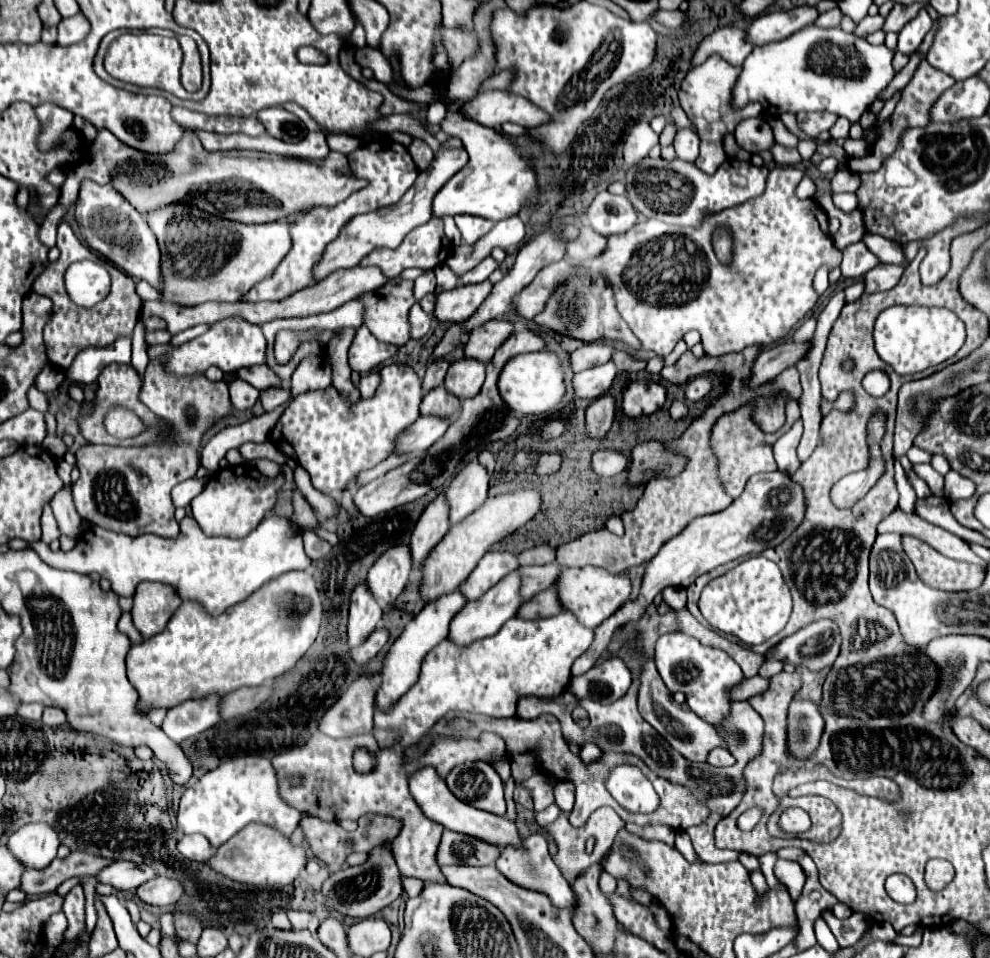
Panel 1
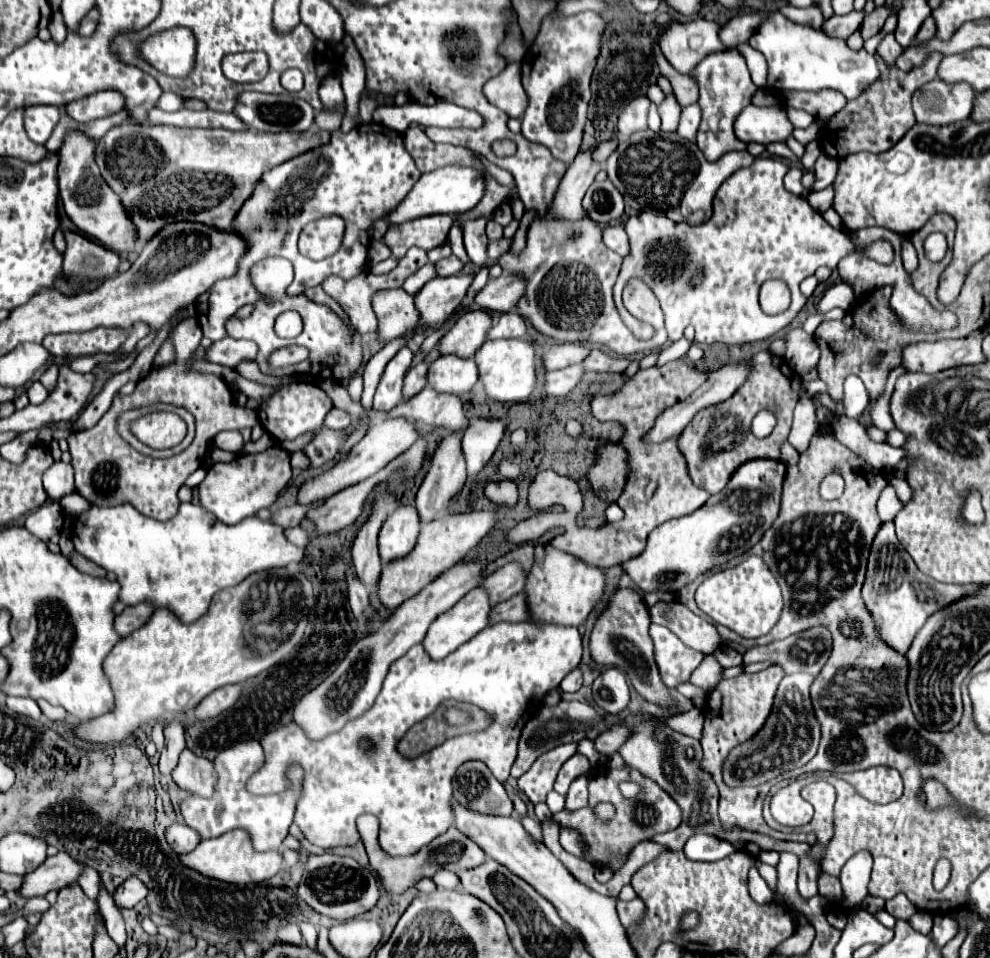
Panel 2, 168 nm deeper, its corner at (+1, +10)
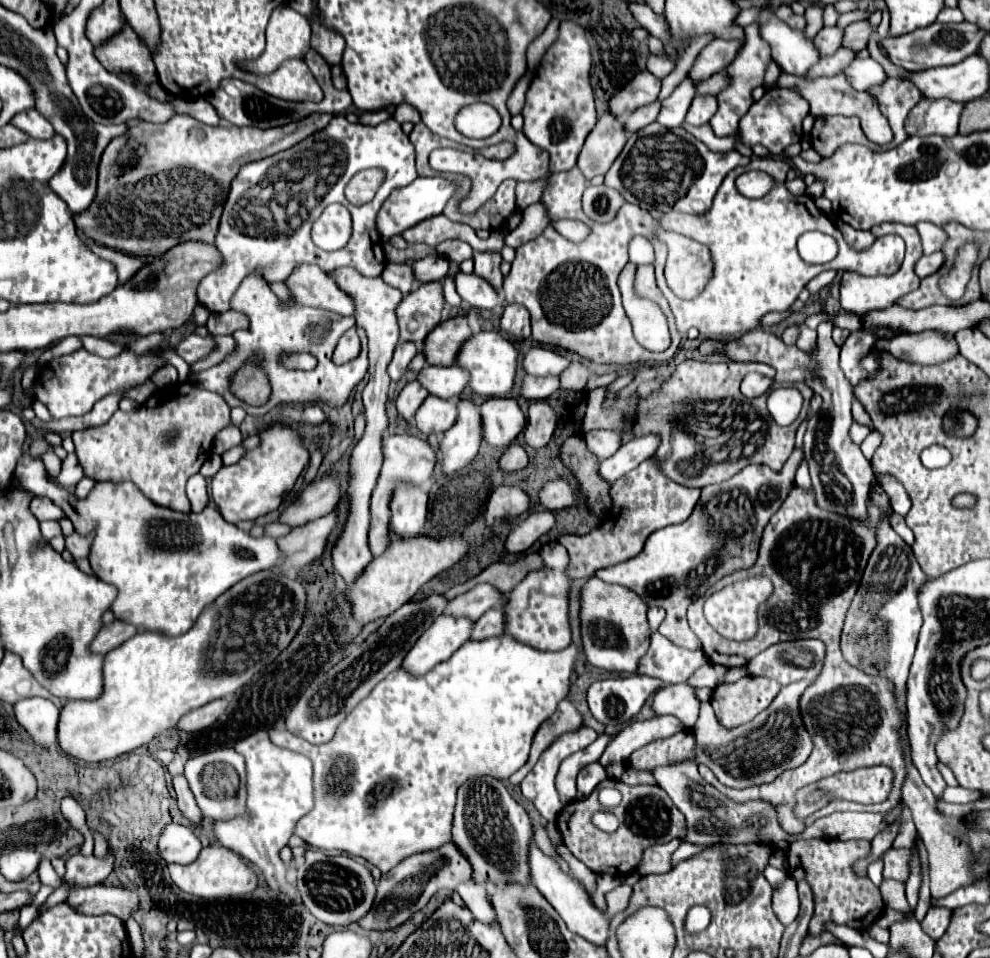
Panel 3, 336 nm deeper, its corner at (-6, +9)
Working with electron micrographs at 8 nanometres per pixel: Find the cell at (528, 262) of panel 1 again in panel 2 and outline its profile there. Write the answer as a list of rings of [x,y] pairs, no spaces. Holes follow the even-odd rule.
[[[594,147],[578,153],[574,163],[568,167],[558,187],[554,205],[550,209],[550,217],[566,217],[570,221],[576,221],[582,215],[586,215],[582,209],[582,197],[602,167],[592,159],[592,151]]]

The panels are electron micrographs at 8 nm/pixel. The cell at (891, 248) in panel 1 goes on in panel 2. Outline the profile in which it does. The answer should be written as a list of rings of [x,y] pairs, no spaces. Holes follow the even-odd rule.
[[[906,239],[904,245],[902,245],[902,259],[904,259],[904,269],[906,269],[908,273],[916,271],[916,267],[918,267],[918,257],[916,257],[914,245],[912,245],[908,239]]]

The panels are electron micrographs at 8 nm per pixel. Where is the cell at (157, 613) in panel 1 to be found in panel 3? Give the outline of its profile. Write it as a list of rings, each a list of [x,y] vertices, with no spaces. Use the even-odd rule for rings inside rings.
[[[115,620],[113,624],[103,626],[103,628],[99,630],[99,634],[95,636],[95,640],[93,640],[93,644],[91,644],[91,650],[97,652],[97,654],[107,654],[107,650],[113,650],[113,648],[121,646],[125,640],[129,640],[129,638],[135,636],[137,632],[139,632],[139,628],[135,628],[133,624]]]

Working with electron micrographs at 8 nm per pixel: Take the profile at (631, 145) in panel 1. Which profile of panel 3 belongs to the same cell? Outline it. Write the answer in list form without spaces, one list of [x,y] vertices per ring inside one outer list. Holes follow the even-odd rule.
[[[639,72],[621,92],[617,92],[611,98],[611,112],[615,116],[619,114],[631,114],[641,106],[647,106],[657,100],[657,94],[661,90],[661,82],[655,80],[651,72]]]

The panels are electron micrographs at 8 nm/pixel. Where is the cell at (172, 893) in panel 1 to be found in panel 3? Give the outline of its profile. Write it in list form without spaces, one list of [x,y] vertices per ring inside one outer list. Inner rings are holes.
[[[97,884],[71,892],[67,902],[83,914],[109,912],[113,916],[119,916],[123,922],[127,922],[139,908],[137,892],[131,892],[129,888],[123,886],[107,886],[107,884]]]

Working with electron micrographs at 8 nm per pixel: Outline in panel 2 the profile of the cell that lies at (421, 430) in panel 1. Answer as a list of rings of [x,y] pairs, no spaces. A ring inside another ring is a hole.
[[[398,417],[398,419],[390,419],[390,421],[384,421],[384,423],[376,423],[368,429],[368,433],[362,437],[360,443],[356,443],[334,467],[330,467],[328,471],[304,481],[298,489],[298,503],[300,505],[310,505],[310,503],[316,503],[316,501],[324,501],[332,495],[336,495],[338,491],[354,485],[354,483],[360,483],[372,475],[376,475],[380,469],[384,469],[392,459],[396,459],[398,455],[402,455],[418,437],[418,431],[414,427],[412,421],[404,419],[404,417]]]

